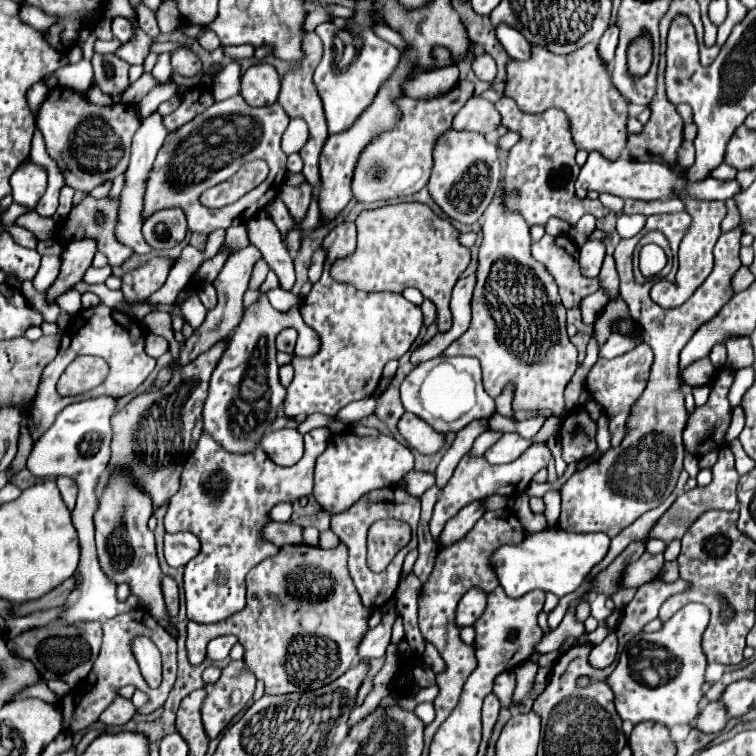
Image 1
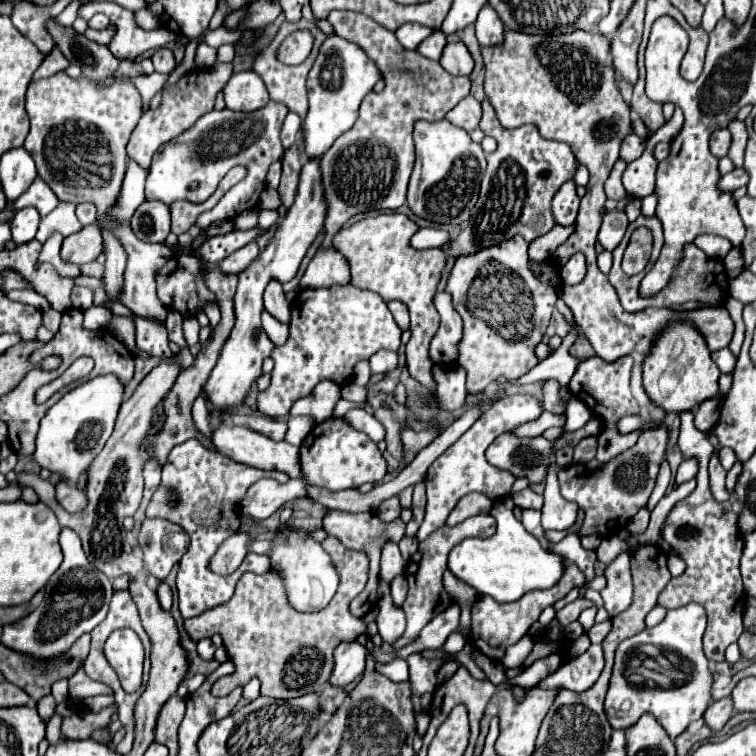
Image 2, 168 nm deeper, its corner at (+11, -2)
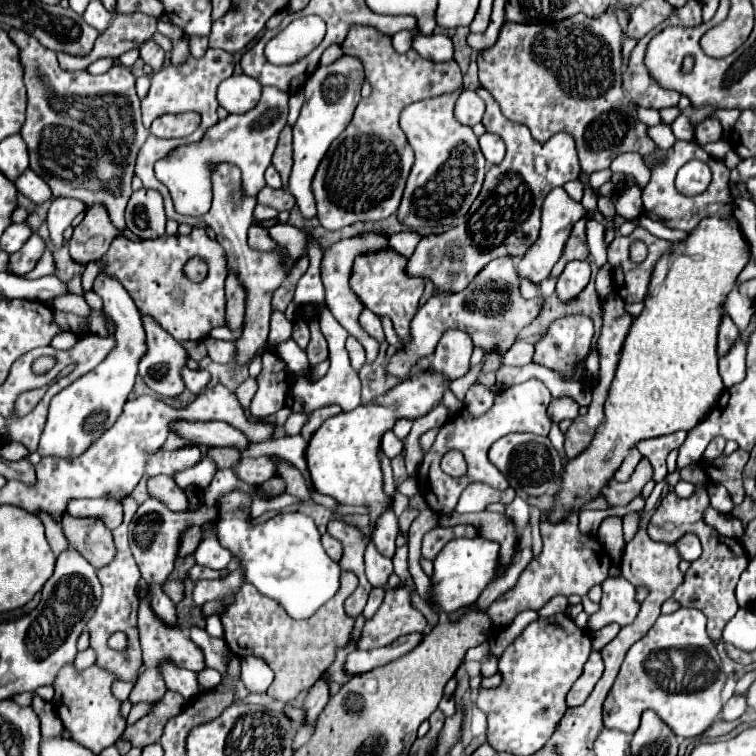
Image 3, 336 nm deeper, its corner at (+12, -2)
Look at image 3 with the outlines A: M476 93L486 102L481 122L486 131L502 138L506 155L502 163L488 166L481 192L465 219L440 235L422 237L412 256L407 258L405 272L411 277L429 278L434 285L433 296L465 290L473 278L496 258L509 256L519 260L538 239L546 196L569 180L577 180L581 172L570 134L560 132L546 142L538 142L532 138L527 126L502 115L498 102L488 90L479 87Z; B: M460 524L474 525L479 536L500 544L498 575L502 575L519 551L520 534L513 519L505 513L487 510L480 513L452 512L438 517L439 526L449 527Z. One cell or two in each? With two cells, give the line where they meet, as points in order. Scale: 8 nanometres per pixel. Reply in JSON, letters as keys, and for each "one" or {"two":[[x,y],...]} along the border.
{"A":"one","B":"one"}

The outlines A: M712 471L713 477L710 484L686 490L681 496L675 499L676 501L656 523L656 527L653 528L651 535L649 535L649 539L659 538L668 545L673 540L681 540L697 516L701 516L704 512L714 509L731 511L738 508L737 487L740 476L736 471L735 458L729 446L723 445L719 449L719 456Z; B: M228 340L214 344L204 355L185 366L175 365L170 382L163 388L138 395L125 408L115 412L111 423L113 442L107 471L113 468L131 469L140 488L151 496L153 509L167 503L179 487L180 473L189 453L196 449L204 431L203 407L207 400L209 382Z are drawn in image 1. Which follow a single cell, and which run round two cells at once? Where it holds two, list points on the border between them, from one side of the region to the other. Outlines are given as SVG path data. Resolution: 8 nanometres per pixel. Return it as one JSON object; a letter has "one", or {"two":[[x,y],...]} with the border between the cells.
{"A":"one","B":"one"}

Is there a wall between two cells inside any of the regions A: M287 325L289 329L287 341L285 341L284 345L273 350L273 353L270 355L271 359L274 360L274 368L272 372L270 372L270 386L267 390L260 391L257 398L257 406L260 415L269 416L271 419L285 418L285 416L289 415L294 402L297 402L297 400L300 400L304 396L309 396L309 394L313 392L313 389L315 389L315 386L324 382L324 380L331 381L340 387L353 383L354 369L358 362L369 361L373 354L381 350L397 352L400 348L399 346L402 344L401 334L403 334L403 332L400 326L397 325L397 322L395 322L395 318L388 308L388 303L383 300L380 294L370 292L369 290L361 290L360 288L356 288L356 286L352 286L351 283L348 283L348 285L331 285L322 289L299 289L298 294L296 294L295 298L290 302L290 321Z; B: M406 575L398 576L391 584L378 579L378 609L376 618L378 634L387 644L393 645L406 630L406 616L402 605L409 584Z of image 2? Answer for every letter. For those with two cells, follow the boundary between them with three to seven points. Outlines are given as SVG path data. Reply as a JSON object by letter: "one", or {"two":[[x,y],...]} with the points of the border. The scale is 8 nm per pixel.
{"A":"one","B":{"two":[[390,584],[390,597],[397,606],[401,607]]}}

